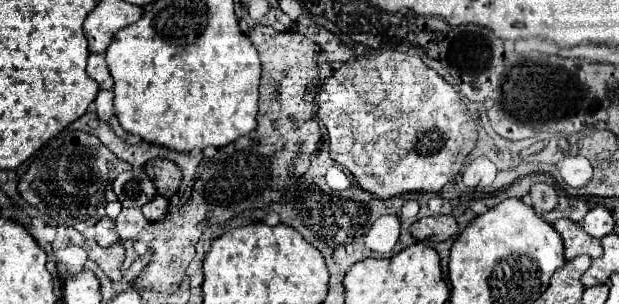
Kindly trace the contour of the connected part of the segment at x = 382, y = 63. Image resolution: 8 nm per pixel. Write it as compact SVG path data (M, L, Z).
M397 50L347 60L331 78L323 80L317 104L317 116L329 132L331 158L343 164L361 188L379 198L391 198L403 192L439 192L461 170L479 136L455 88L433 68L425 66L419 56Z

